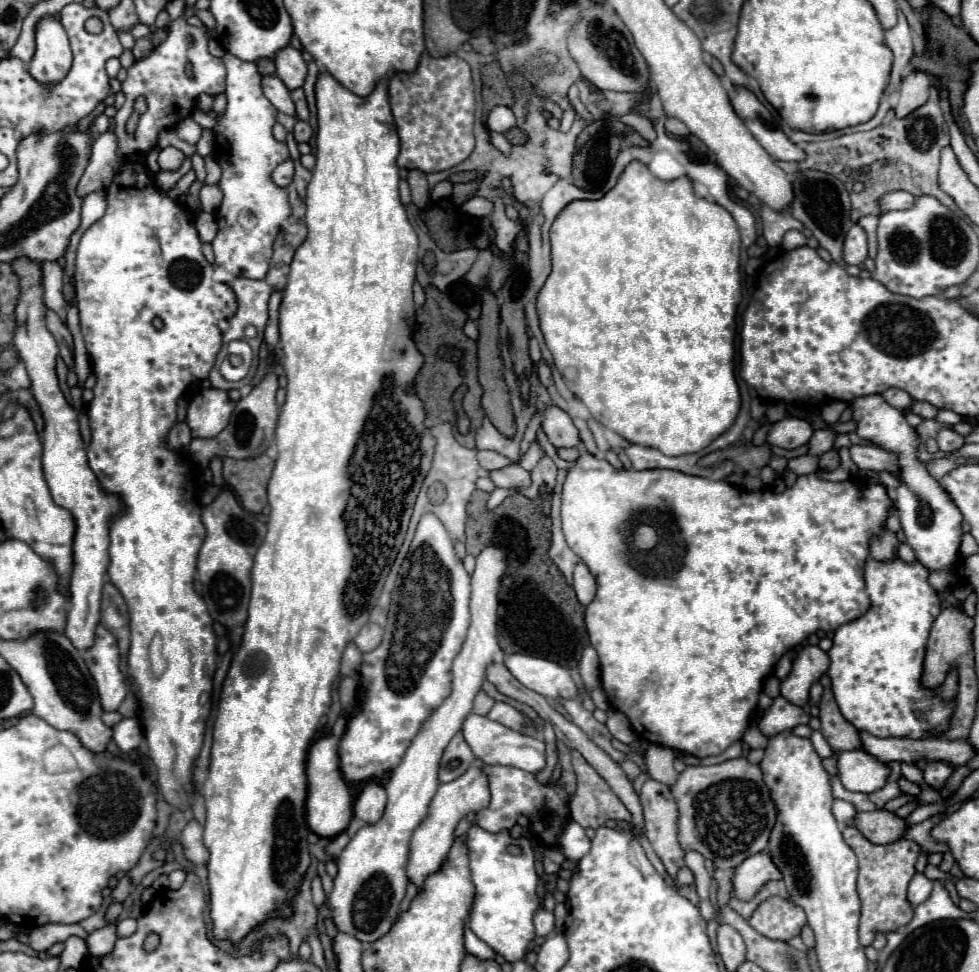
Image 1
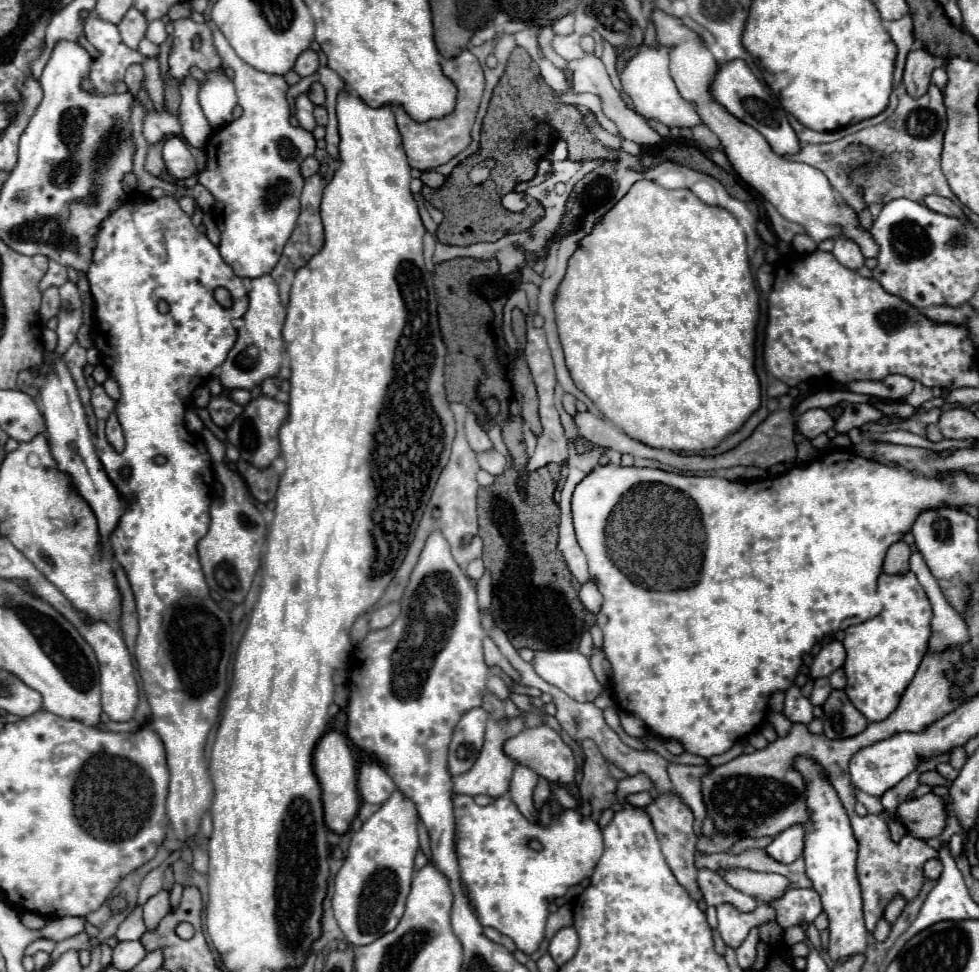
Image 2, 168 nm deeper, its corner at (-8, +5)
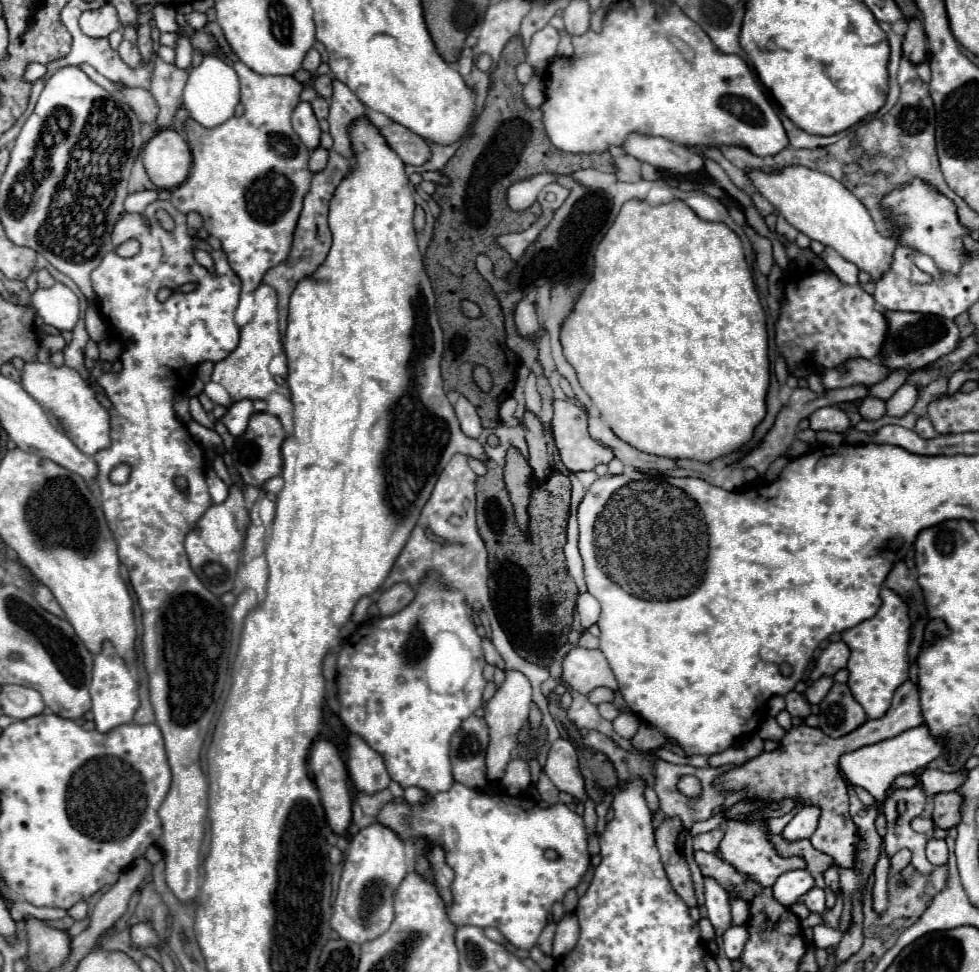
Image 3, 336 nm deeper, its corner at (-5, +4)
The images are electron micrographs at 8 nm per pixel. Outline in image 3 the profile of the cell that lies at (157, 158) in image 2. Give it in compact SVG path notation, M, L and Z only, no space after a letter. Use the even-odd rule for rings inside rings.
M141 156L135 160L135 166L133 166L133 172L131 172L131 178L129 178L129 192L141 192L141 190L153 190L155 186L151 184L143 164L141 164Z

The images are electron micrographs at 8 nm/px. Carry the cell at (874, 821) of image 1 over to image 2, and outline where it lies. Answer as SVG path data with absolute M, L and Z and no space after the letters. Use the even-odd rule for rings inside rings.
M926 793L924 797L900 803L896 819L902 821L902 825L912 837L918 839L938 837L946 821L946 803L934 793Z

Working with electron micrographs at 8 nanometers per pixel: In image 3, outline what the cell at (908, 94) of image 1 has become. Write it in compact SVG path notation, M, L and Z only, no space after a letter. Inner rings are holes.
M919 16L909 20L909 28L903 40L903 56L907 56L913 64L925 62L927 56L927 38L923 30L923 22Z

